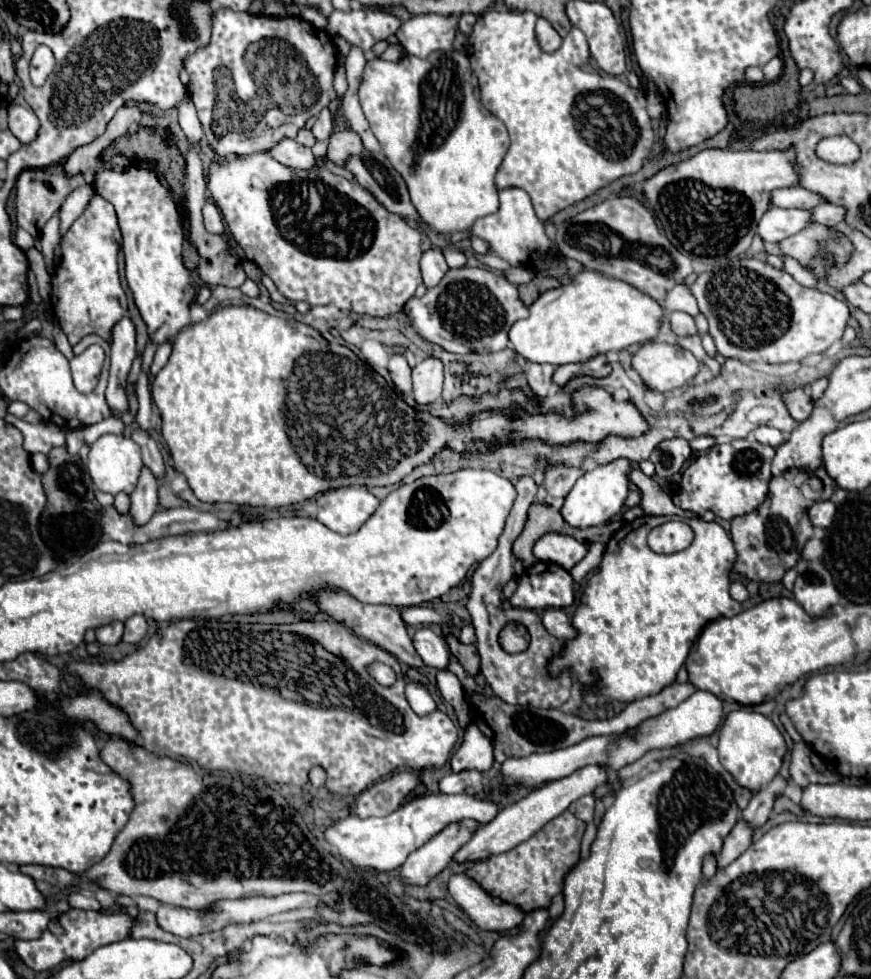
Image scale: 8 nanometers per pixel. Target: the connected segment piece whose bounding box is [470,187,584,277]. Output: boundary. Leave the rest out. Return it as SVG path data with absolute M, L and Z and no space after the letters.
M516 187L500 191L500 209L496 213L492 213L492 215L480 217L472 225L470 235L486 241L490 245L488 253L490 255L498 255L500 259L508 261L512 267L532 267L534 265L538 269L550 269L556 261L562 259L564 265L566 265L568 277L574 277L576 273L580 273L584 269L578 261L562 257L562 253L558 251L556 243L546 237L544 223L536 217L528 193L522 191L522 189L516 189Z

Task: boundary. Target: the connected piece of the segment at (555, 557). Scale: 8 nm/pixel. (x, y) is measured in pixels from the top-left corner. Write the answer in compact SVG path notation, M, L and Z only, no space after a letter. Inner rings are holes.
M546 533L534 545L536 559L552 561L560 567L566 567L566 571L570 571L570 567L574 567L584 555L586 555L586 545L562 533Z

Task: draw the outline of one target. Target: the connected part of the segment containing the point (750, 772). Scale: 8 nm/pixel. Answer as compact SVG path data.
M740 709L740 711L728 713L728 717L722 723L720 743L718 743L720 763L734 775L734 779L742 787L748 787L752 791L766 787L778 775L786 751L788 747L782 733L772 723L772 719L762 713Z

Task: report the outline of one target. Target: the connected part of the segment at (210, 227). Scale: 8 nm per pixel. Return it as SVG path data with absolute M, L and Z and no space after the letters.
M212 201L204 203L204 225L206 225L208 233L218 233L218 235L222 235L226 229L224 219L220 215L220 209Z

